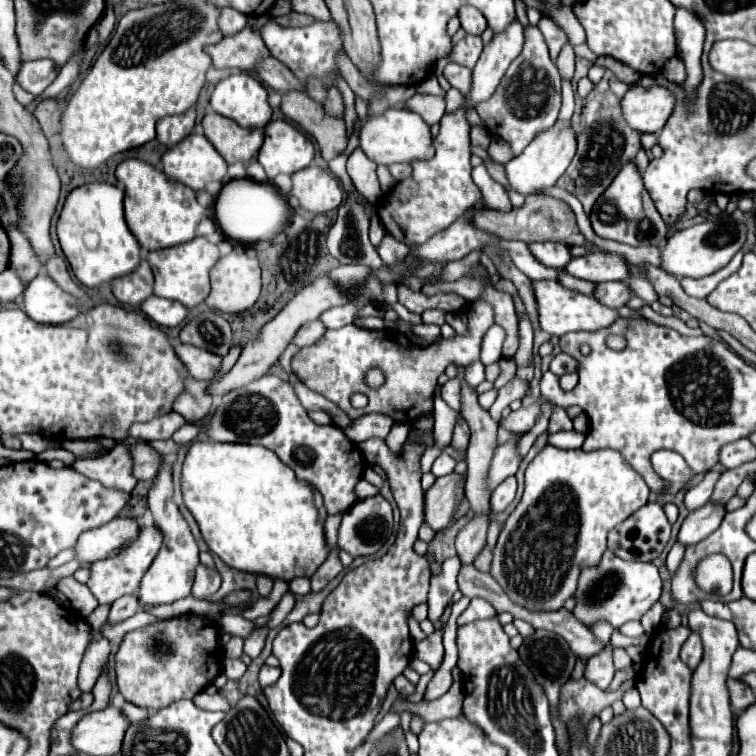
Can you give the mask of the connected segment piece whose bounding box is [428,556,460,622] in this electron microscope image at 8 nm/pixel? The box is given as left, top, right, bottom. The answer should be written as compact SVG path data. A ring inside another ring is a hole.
M454 556L444 560L442 574L438 574L438 578L432 576L432 604L428 610L430 622L436 622L442 616L446 604L450 604L452 594L458 590L458 584L456 584L458 570L460 570L460 560L458 556Z

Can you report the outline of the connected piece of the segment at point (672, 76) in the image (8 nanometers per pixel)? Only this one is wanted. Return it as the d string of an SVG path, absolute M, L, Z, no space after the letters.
M674 56L672 60L668 60L668 64L664 64L664 72L662 76L674 84L682 84L686 80L686 70L684 70L684 62Z

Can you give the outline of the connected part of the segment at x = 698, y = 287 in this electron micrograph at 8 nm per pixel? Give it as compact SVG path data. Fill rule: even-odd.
M738 252L738 254L730 260L728 266L720 268L720 270L714 272L712 276L702 276L702 278L696 278L696 280L684 278L684 280L680 280L680 284L682 284L682 288L684 288L684 292L686 292L688 296L706 298L724 278L728 278L730 274L734 274L734 272L740 268L740 264L742 264L742 252Z

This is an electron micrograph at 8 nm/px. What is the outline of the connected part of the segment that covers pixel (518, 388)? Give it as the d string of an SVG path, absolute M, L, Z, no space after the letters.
M512 378L506 386L502 386L502 388L498 390L498 398L496 398L496 402L492 404L492 408L490 408L488 412L492 414L494 420L498 420L500 414L502 414L502 410L504 410L506 406L510 406L512 400L522 400L522 398L528 394L528 390L530 390L530 384L528 384L526 380Z

